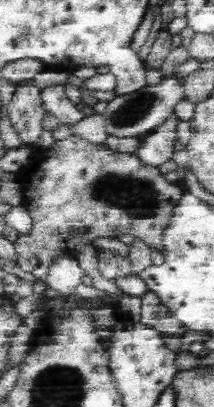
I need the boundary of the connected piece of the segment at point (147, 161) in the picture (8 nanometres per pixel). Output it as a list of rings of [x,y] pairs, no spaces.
[[[171,114],[161,126],[140,142],[138,150],[134,153],[145,167],[158,167],[171,160],[175,152],[177,142],[176,126],[179,120],[175,114]]]

